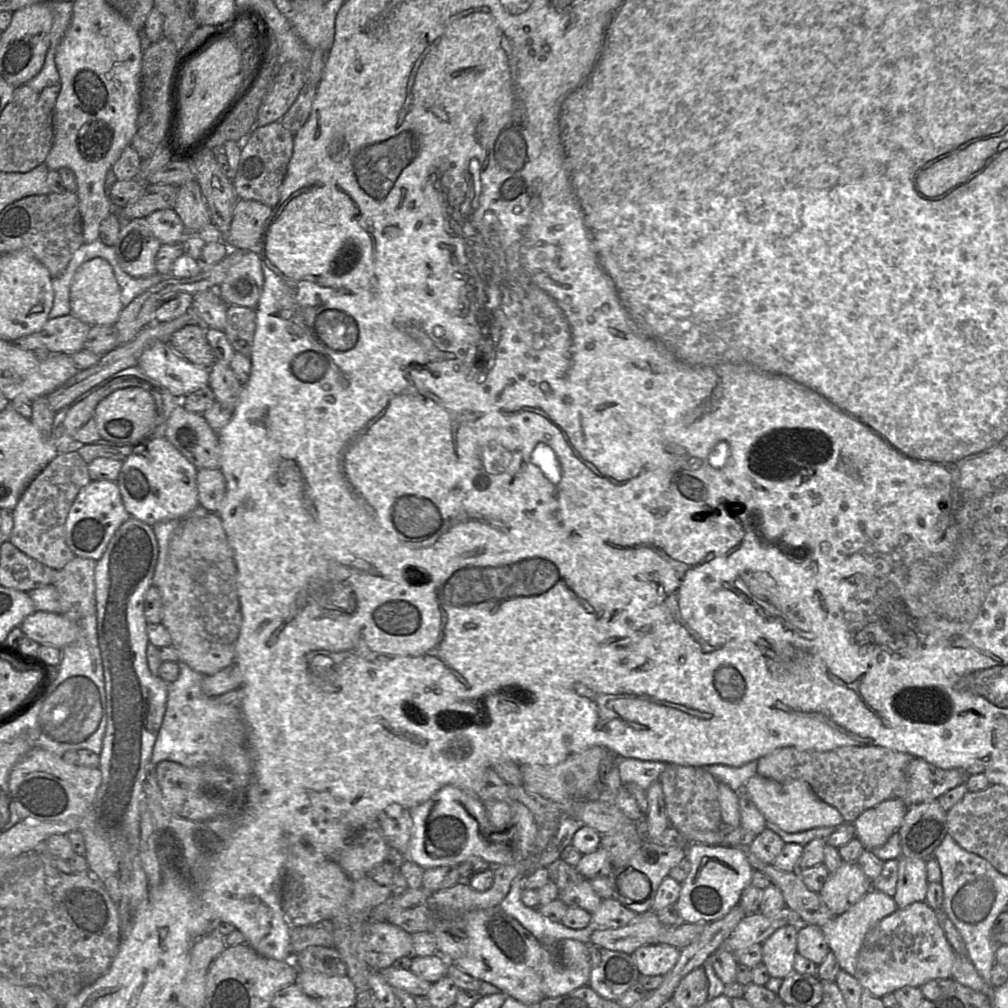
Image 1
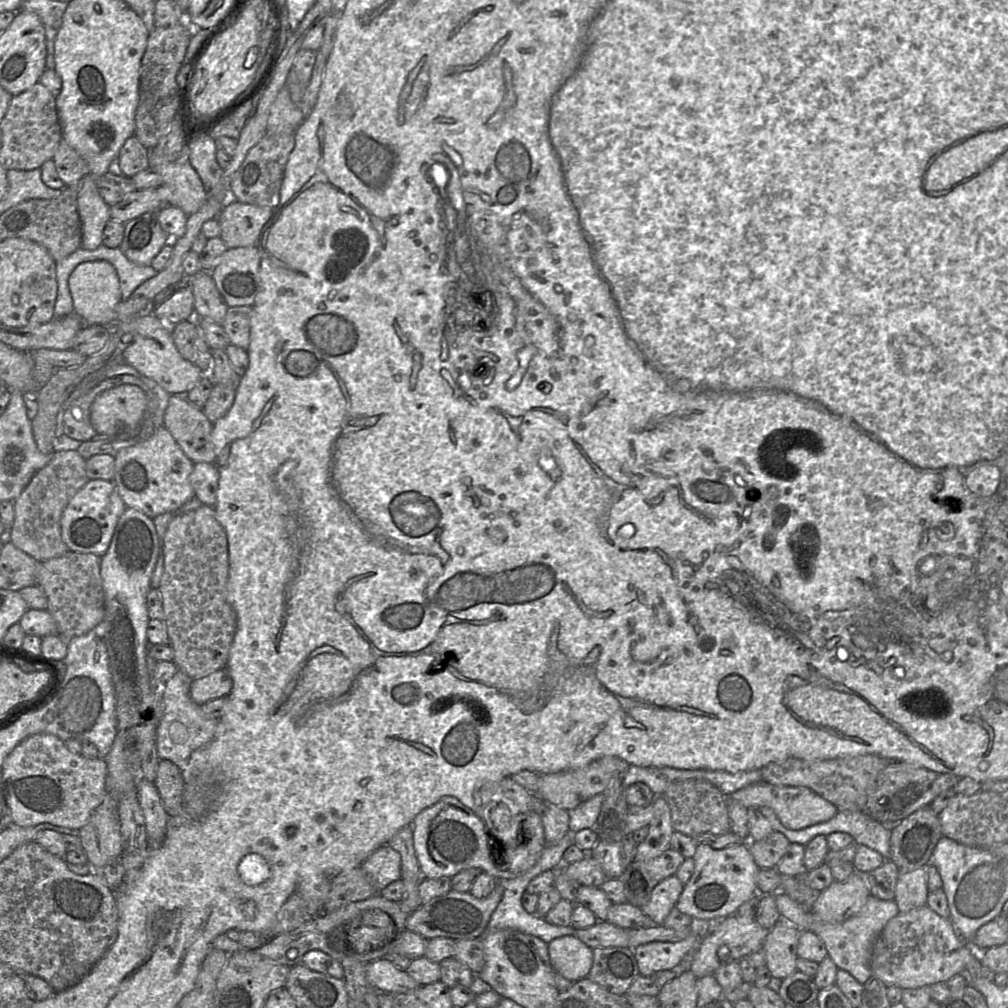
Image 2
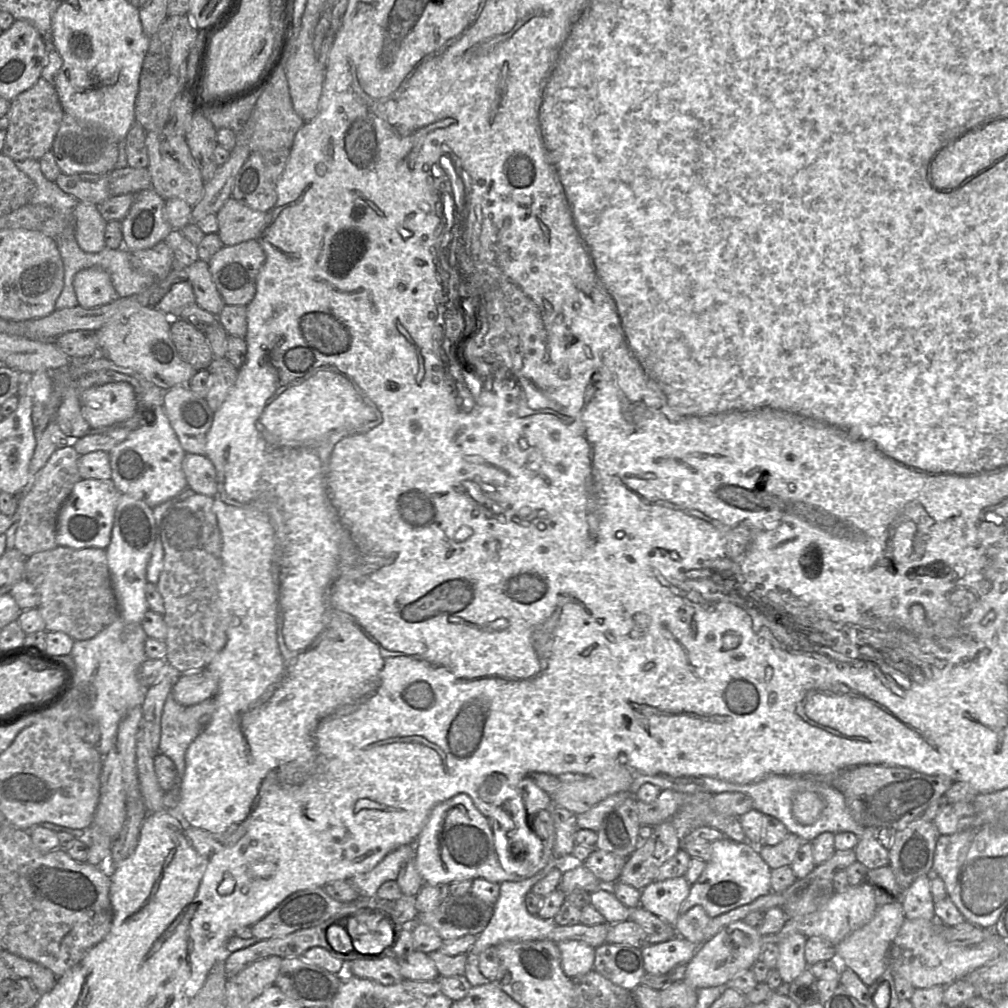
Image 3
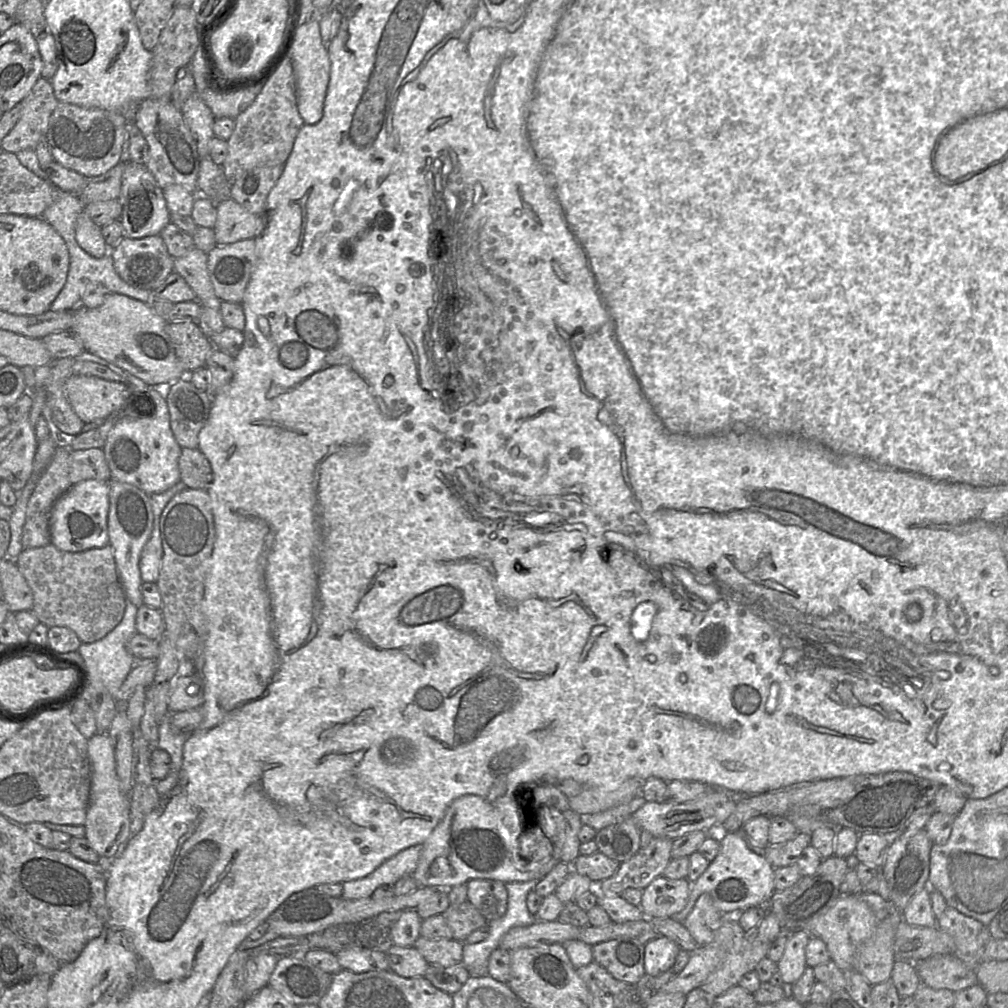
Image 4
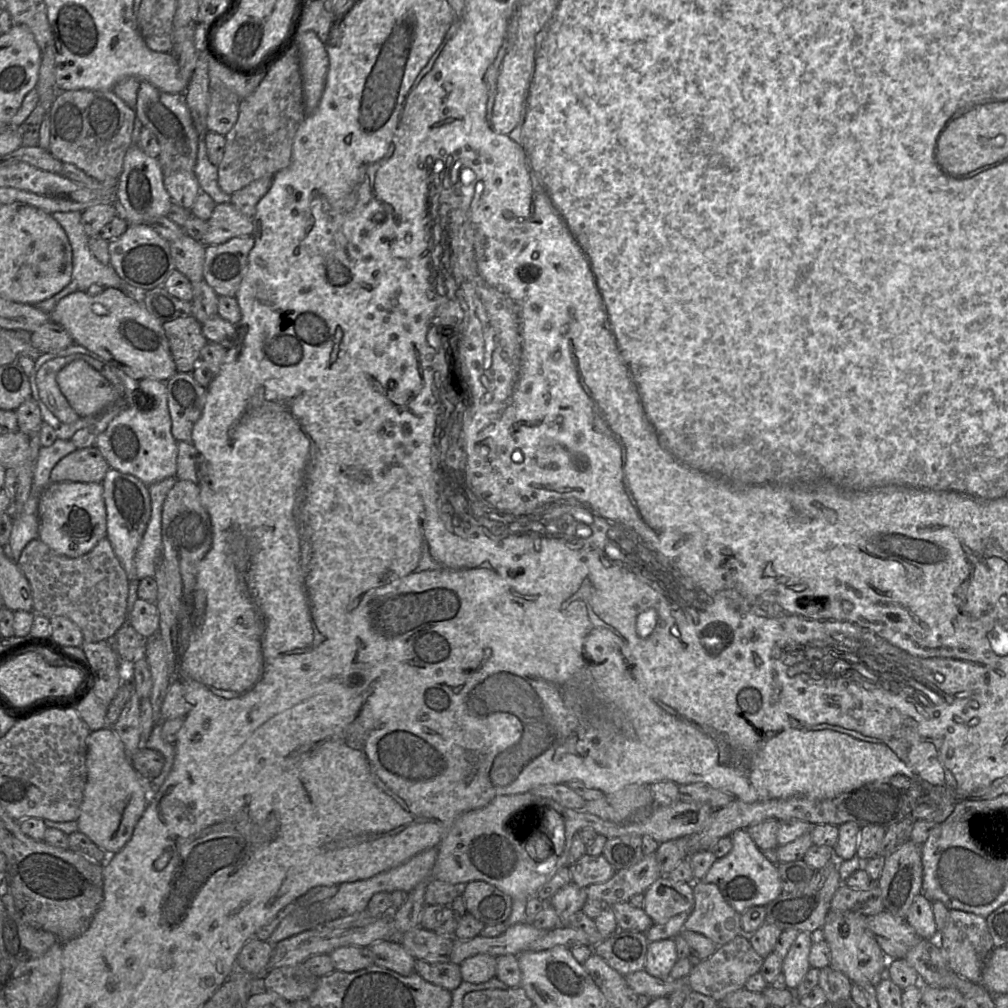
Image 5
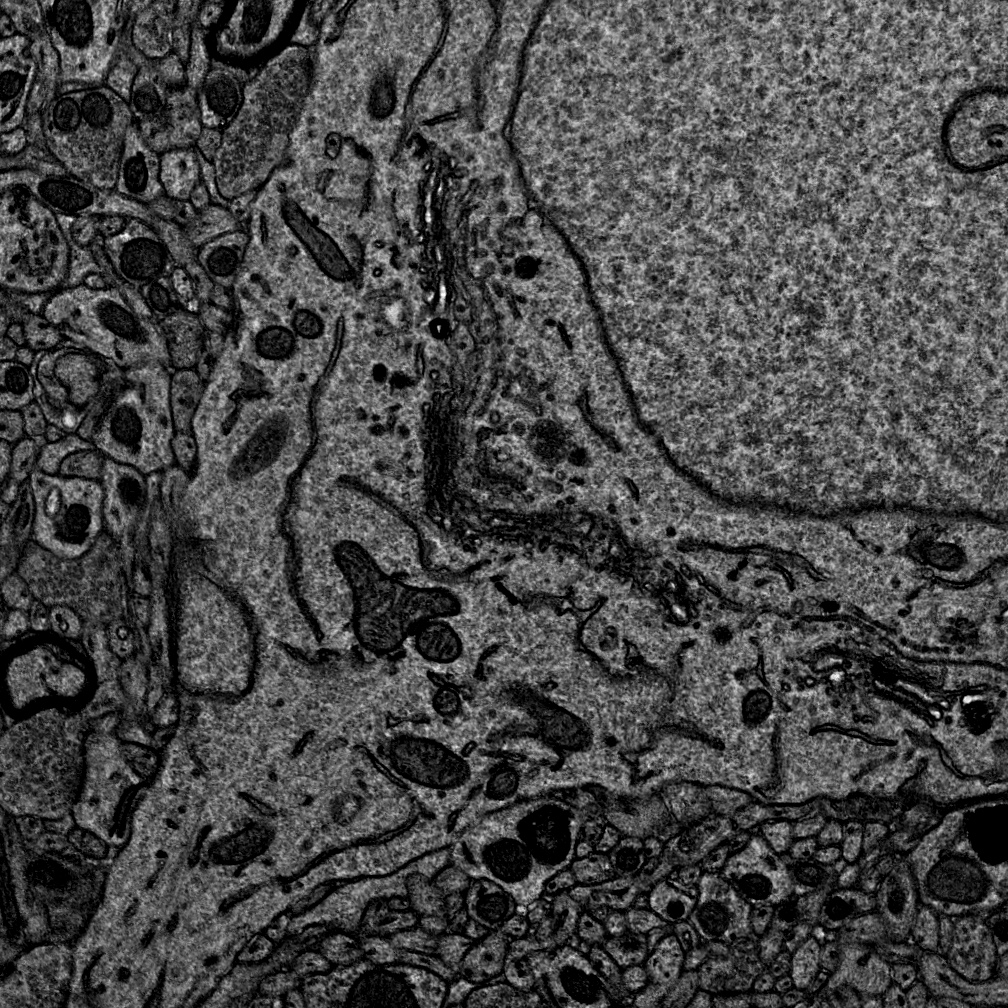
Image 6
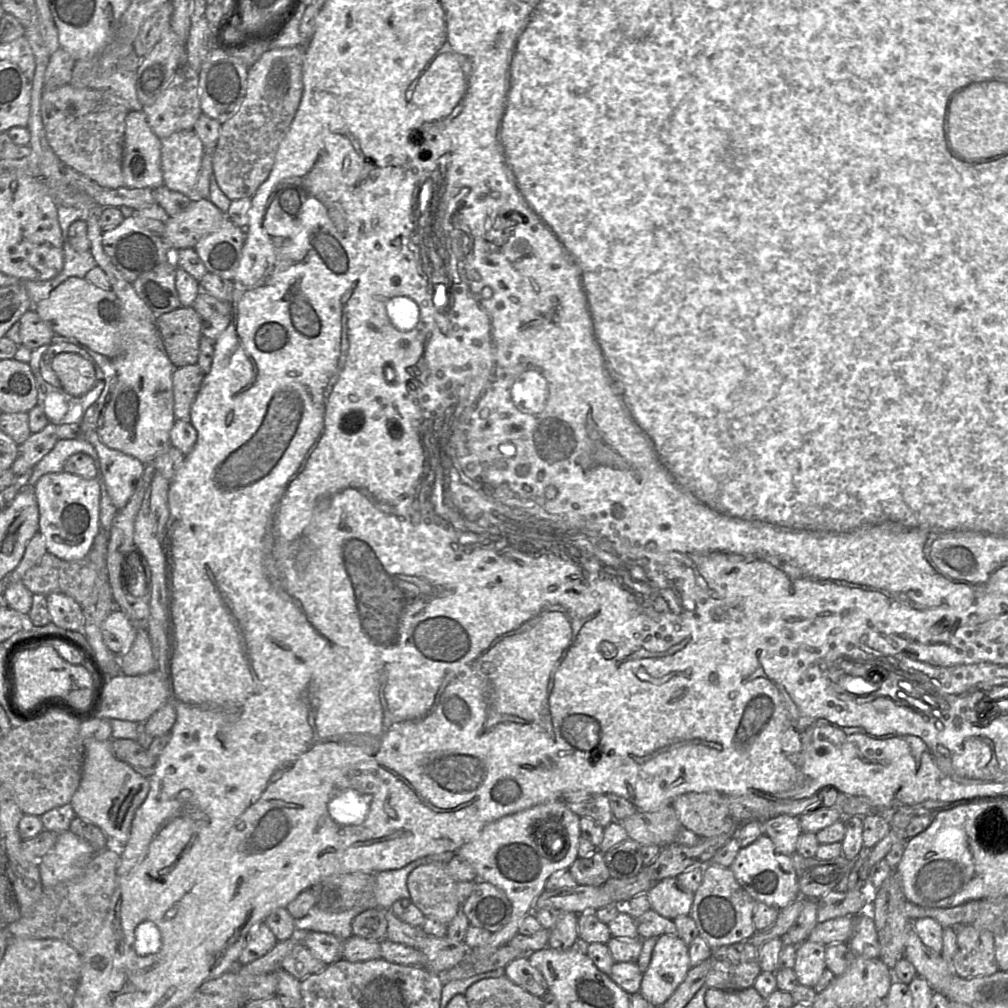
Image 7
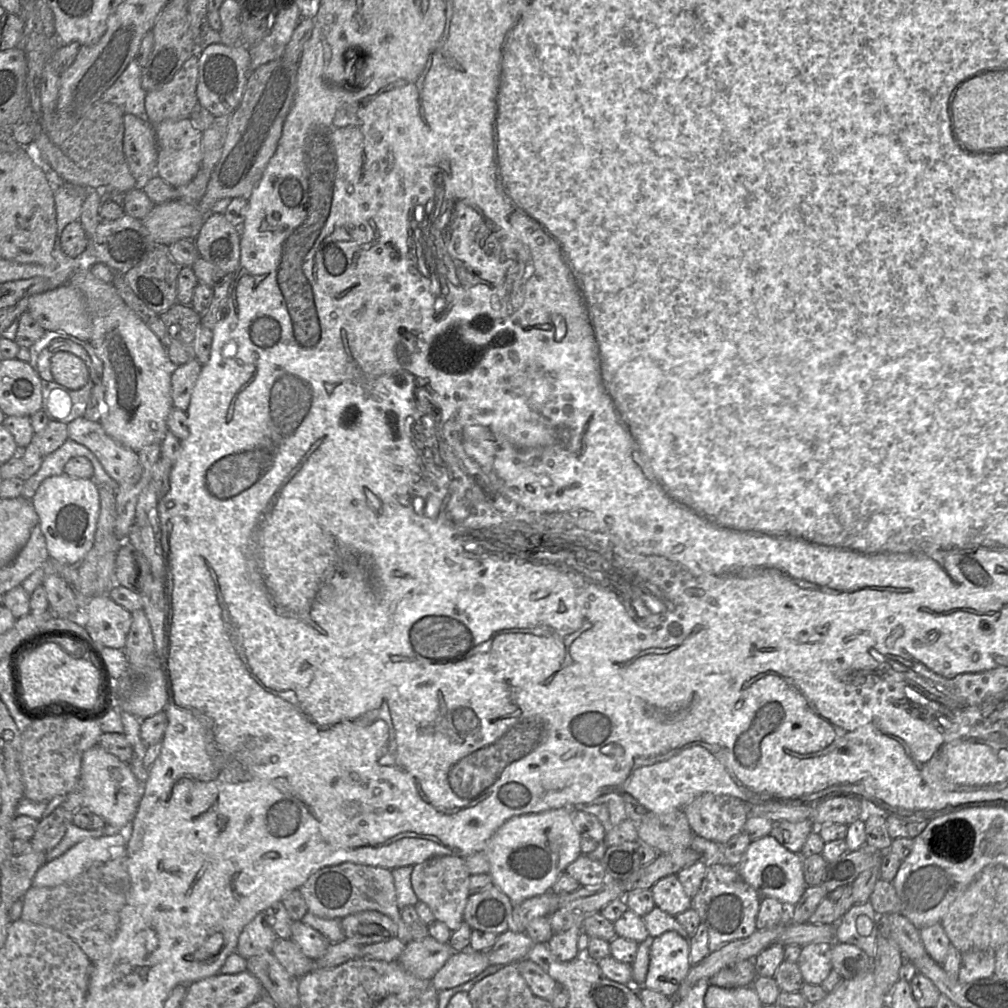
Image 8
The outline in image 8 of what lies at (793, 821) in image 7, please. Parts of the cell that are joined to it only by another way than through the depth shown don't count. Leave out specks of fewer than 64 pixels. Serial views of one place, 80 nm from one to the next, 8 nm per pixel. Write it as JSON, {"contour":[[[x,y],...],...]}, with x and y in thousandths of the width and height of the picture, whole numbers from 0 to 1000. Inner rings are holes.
{"contour":[[[772,813],[766,815],[764,829],[787,846],[795,846],[796,840],[803,827],[810,822],[805,813],[784,815]]]}

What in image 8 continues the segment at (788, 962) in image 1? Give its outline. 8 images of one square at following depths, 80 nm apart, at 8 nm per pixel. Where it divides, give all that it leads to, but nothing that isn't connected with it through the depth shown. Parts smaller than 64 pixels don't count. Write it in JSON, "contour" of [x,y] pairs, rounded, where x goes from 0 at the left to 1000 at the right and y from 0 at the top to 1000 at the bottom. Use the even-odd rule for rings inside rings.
{"contour":[[[804,936],[795,938],[791,956],[800,976],[814,977],[825,963],[822,936]]]}

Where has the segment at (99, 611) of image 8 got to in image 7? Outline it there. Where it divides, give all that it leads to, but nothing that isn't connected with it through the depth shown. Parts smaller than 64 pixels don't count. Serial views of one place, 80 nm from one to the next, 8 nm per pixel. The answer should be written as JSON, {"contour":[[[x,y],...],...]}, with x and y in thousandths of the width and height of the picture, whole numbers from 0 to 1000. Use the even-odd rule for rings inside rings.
{"contour":[[[119,604],[111,606],[101,618],[102,636],[115,651],[124,650],[130,643],[136,624]]]}

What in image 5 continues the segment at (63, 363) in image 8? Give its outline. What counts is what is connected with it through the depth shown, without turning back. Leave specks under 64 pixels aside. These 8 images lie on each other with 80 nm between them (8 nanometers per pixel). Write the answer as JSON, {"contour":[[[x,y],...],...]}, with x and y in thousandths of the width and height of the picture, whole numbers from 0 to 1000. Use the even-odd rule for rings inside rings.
{"contour":[[[81,356],[63,363],[57,371],[57,379],[79,414],[96,413],[119,394],[119,388]]]}

